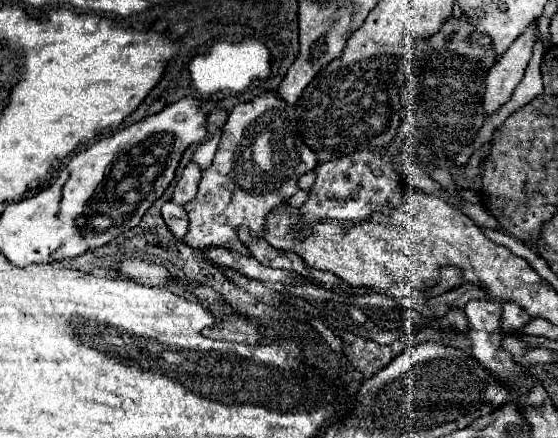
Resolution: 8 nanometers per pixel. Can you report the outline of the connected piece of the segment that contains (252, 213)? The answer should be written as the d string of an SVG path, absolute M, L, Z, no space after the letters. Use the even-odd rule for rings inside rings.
M275 91L261 93L253 101L235 105L223 127L215 159L211 167L203 171L199 193L193 201L185 203L189 231L183 241L193 249L225 247L249 255L235 229L245 225L255 237L261 237L265 215L273 207L291 199L299 191L299 177L303 177L315 165L315 153L301 141L301 135L297 133L295 107L289 107ZM253 145L273 145L273 175L255 165Z

